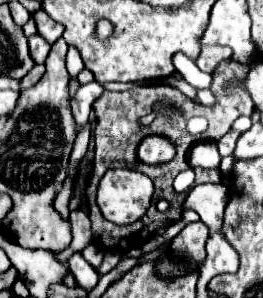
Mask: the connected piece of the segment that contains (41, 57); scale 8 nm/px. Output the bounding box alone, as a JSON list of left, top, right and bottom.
[28,34,50,64]

